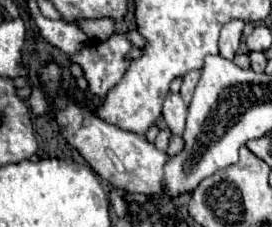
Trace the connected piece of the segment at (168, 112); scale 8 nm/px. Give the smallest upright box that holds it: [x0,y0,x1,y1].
[163,93,187,135]

